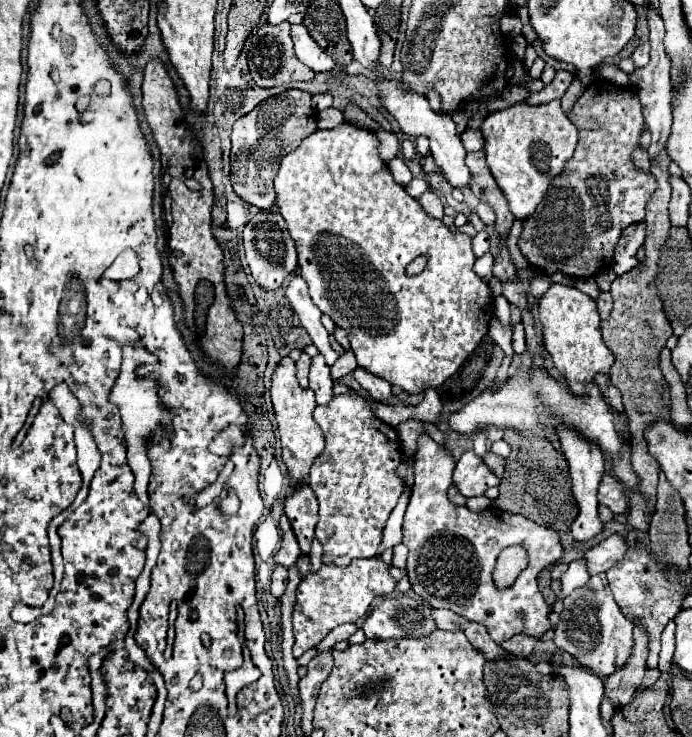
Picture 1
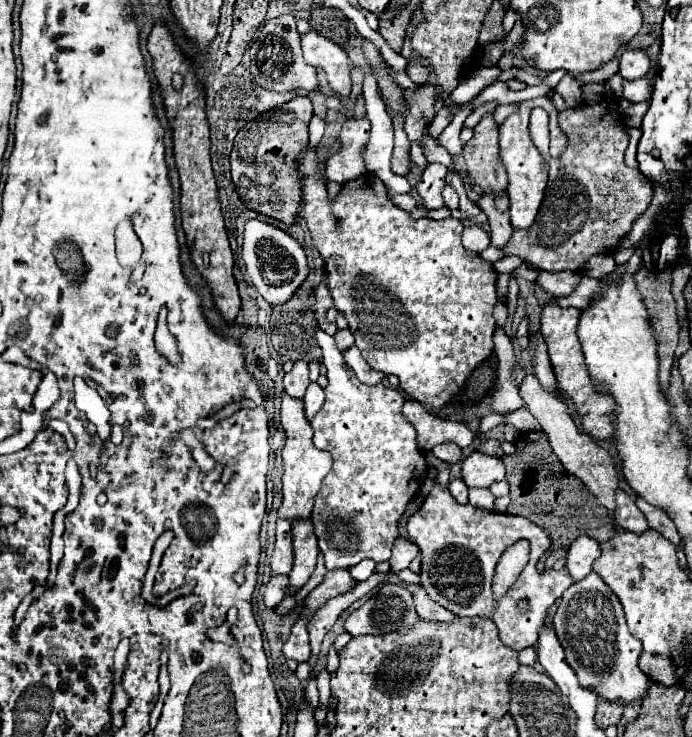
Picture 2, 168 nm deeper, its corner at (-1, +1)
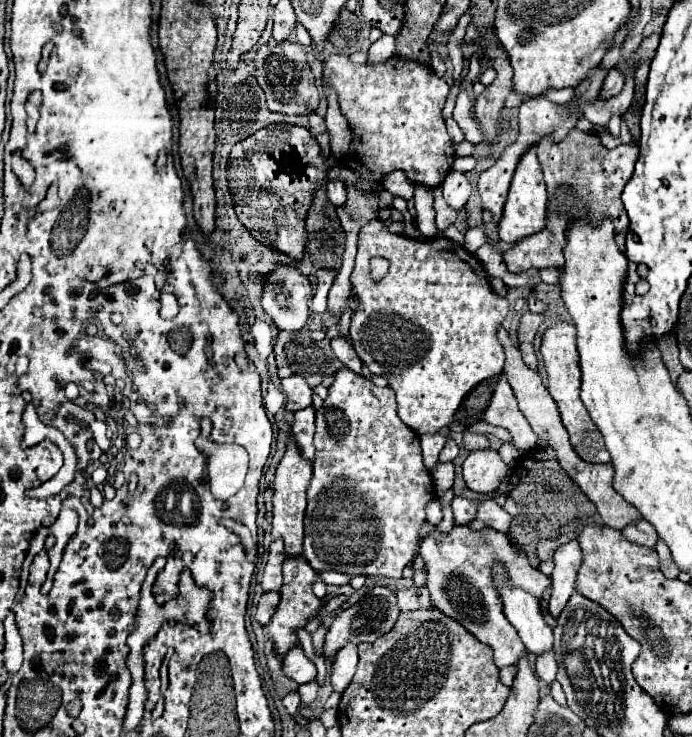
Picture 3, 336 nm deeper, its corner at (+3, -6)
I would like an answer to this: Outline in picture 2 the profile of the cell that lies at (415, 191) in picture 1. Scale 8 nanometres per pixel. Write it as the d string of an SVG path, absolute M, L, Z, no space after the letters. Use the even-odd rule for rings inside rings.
M368 71L366 79L364 79L364 99L366 99L366 107L368 107L368 121L372 123L370 129L370 141L366 145L366 153L364 153L364 161L370 173L378 175L384 179L384 183L388 183L388 191L394 193L410 193L410 183L406 181L406 177L394 175L392 173L391 158L394 148L394 132L392 121L386 113L386 107L378 95L378 85L376 79L372 75L372 71Z

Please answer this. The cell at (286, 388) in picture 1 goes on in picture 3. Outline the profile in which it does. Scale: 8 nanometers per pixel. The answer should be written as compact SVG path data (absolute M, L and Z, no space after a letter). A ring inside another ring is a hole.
M290 440L284 458L278 464L276 470L276 480L274 480L274 494L272 494L272 538L278 540L282 538L286 544L286 556L288 558L298 558L302 556L302 538L304 538L304 510L306 510L306 490L312 478L312 464L306 462L294 446L294 440Z

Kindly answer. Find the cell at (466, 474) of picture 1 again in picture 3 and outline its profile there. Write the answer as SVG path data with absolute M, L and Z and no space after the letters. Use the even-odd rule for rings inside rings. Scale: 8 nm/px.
M492 448L470 452L462 468L462 478L466 486L478 494L488 494L496 490L508 472L508 466L500 458L498 450Z

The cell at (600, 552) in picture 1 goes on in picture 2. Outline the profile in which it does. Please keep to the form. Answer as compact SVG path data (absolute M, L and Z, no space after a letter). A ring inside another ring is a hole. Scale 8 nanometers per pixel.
M582 535L578 537L572 545L570 545L570 553L566 559L566 567L570 571L570 575L574 577L574 581L584 579L588 573L592 573L592 563L598 559L598 555L602 553L600 543Z

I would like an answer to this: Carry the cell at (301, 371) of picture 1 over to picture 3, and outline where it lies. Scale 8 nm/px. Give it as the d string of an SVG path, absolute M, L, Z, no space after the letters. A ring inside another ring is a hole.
M300 374L284 378L282 388L284 388L286 396L288 396L288 402L286 402L288 412L296 412L296 410L312 406L312 390L310 390L310 386L306 384L306 380Z

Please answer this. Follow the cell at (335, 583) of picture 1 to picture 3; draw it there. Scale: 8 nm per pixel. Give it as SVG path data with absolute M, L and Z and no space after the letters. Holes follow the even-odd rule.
M296 646L286 654L282 670L288 678L292 678L298 684L306 684L316 678L316 666L304 656L302 646Z

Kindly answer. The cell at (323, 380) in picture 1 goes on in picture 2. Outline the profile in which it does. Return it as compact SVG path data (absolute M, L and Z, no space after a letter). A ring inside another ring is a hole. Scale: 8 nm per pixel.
M312 381L310 387L308 387L308 391L306 391L306 395L304 395L306 419L312 419L320 411L322 403L324 403L324 389L316 381Z

